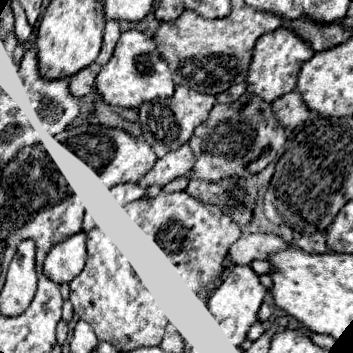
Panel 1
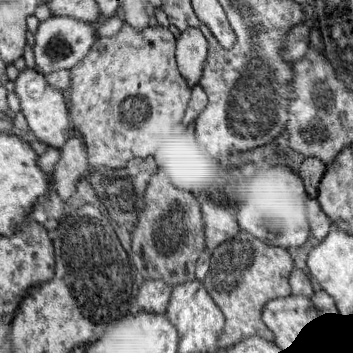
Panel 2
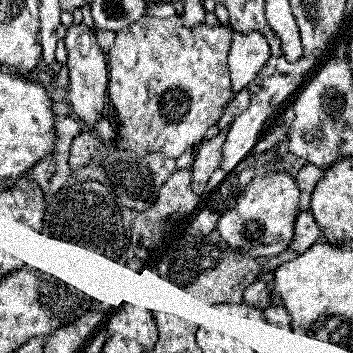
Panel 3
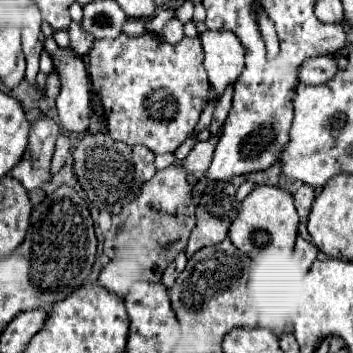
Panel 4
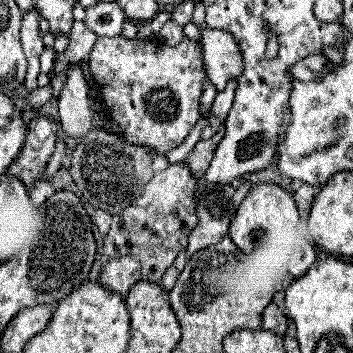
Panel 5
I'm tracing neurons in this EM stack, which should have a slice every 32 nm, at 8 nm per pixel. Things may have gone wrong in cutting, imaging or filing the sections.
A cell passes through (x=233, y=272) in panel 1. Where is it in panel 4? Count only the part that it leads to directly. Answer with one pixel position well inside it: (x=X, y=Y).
(x=73, y=108)

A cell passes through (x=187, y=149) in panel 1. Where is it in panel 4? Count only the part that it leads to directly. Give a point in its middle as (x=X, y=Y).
(x=198, y=162)

